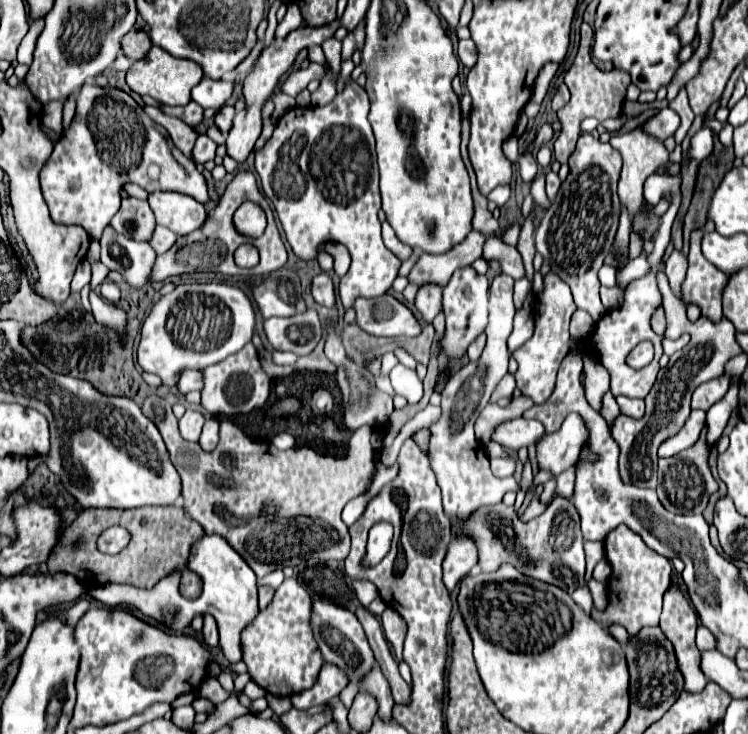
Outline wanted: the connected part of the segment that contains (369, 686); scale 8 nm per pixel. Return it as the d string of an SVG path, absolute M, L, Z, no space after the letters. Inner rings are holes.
M378 664L372 666L372 670L358 682L360 688L366 688L368 692L372 692L378 700L378 714L382 718L392 718L392 706L394 706L394 700L392 700L392 694L390 694L390 686L388 686L388 680L384 678L382 670Z

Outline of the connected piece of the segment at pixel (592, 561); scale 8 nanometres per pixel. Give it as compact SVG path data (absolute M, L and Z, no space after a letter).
M584 542L584 550L586 550L585 581L588 582L592 578L594 566L604 558L604 544L602 542Z

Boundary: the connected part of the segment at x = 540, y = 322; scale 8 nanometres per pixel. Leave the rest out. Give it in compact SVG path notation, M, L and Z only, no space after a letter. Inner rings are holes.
M548 272L544 276L544 290L536 296L534 302L534 334L518 350L512 352L512 358L518 362L518 372L516 372L518 388L522 390L522 394L530 396L536 404L546 402L554 390L556 372L560 368L562 358L570 350L568 324L572 314L574 314L574 300L570 288L554 272Z

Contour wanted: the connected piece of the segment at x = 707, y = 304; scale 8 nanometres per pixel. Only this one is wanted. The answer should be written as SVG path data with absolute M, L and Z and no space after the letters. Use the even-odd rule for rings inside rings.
M708 220L702 230L692 232L690 254L688 254L688 274L682 284L682 294L686 302L694 302L702 308L702 314L718 322L722 318L722 288L726 286L728 276L722 270L716 270L700 250L700 240L704 232L712 232L714 224Z

